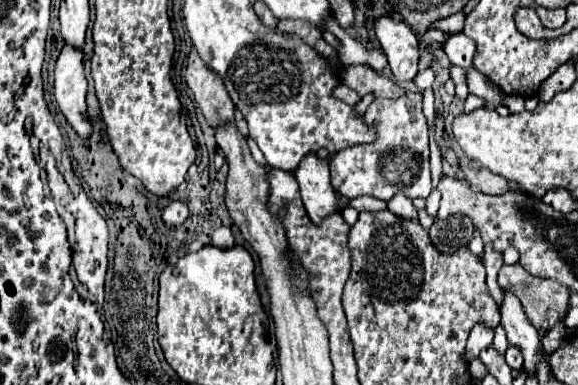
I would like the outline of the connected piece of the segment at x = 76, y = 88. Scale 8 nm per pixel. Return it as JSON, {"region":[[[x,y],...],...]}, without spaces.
{"region":[[[64,44],[60,50],[54,68],[54,96],[62,114],[78,136],[88,138],[92,124],[86,114],[86,78],[80,48]]]}

